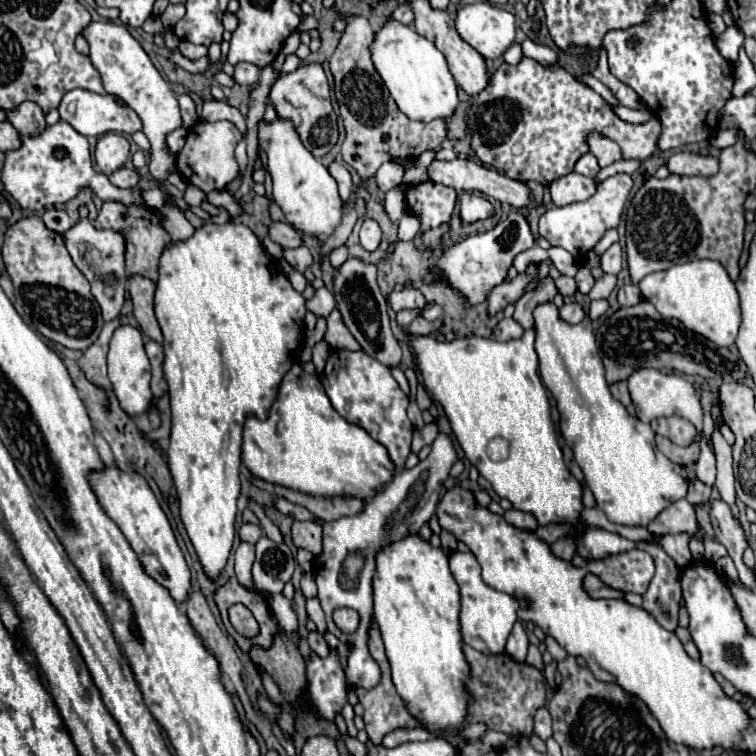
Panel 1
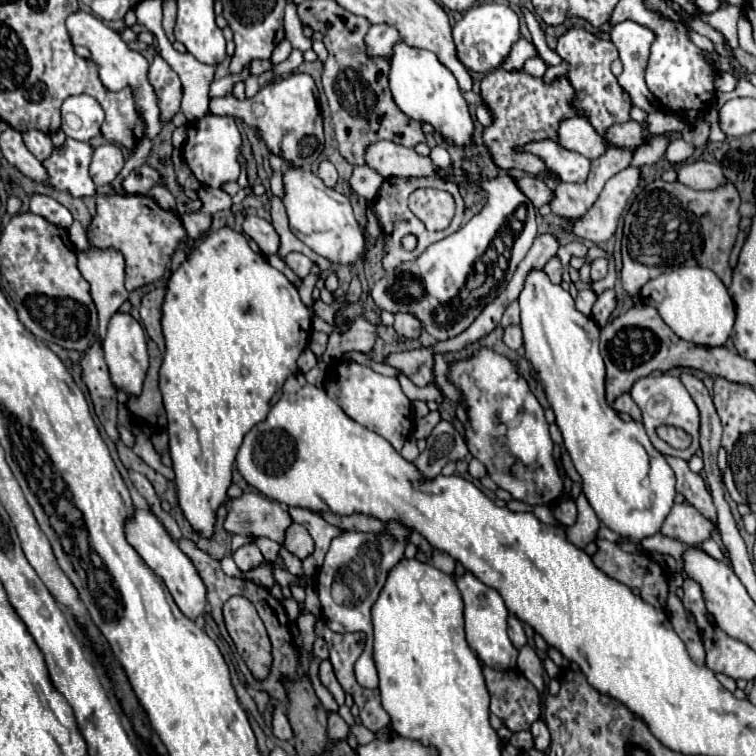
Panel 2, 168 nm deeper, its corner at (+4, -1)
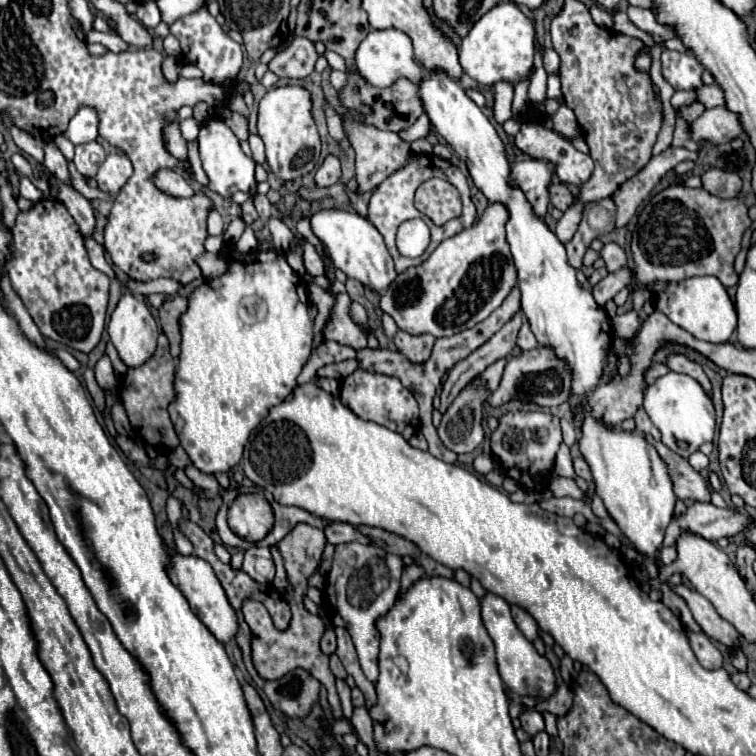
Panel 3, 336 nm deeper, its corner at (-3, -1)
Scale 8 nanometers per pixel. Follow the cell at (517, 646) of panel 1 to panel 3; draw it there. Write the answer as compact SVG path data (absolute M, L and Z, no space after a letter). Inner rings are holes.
M510 605L510 607L512 607L512 617L514 617L518 629L520 629L530 641L534 641L534 639L538 637L538 625L536 625L534 617L532 617L528 611L524 611L522 607L518 607L518 605Z

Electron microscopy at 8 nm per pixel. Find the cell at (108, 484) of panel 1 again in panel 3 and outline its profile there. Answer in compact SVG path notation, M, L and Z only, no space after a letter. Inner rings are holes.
M174 555L170 557L170 567L168 567L168 575L170 579L182 589L182 593L186 595L192 611L200 617L200 621L216 635L216 639L224 645L232 643L236 633L238 633L238 619L236 619L236 611L232 609L214 569L208 565L208 561L198 559L198 557L184 557L184 555Z

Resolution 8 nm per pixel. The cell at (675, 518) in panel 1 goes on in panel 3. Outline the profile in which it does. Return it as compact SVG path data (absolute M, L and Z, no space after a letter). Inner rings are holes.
M692 503L688 511L670 521L664 537L664 545L674 545L676 537L684 531L692 531L708 541L720 537L734 537L752 523L750 517L736 509L718 509L712 503Z

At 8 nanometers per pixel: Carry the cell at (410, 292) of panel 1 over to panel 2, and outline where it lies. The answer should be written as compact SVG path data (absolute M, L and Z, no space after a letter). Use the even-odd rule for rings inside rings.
M395 313L395 331L401 333L403 337L415 339L419 337L421 331L421 321L413 313Z

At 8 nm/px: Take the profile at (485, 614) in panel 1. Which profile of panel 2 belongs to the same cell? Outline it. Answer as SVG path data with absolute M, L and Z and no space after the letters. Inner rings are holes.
M465 571L463 575L455 577L455 583L461 591L463 603L465 603L465 633L467 643L473 649L473 653L489 667L493 669L511 669L517 661L517 649L511 645L507 637L507 607L503 605L501 595L481 583L471 571Z

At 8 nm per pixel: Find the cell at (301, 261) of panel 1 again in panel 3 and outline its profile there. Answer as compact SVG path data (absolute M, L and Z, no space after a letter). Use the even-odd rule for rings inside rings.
M302 239L302 249L304 249L304 255L302 255L302 257L304 257L304 267L306 267L306 271L308 271L310 275L324 275L324 261L322 261L322 257L318 255L318 251L314 249L314 245Z

